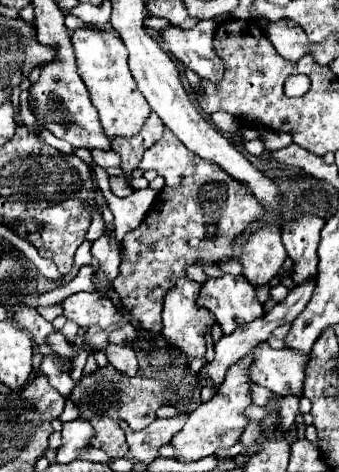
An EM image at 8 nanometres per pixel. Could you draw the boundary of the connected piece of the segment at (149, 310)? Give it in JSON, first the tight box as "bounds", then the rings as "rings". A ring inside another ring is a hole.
{"bounds":[112,130,262,334],"rings":[[[164,130],[162,138],[144,152],[138,168],[142,172],[155,170],[158,174],[162,174],[166,180],[166,186],[158,192],[144,222],[136,230],[124,236],[122,240],[124,256],[120,264],[120,273],[118,278],[114,278],[112,286],[116,294],[120,296],[120,302],[128,310],[128,314],[142,324],[142,330],[146,330],[148,334],[160,334],[162,330],[160,314],[162,314],[166,290],[176,284],[176,280],[184,274],[184,268],[188,264],[194,264],[200,258],[206,260],[206,256],[210,262],[218,262],[226,256],[232,256],[232,250],[230,250],[232,240],[238,234],[242,234],[252,220],[262,218],[262,206],[254,198],[250,188],[246,188],[246,184],[222,172],[218,164],[210,164],[210,160],[202,160],[200,156],[194,156],[194,152],[190,152],[170,130]]]}

